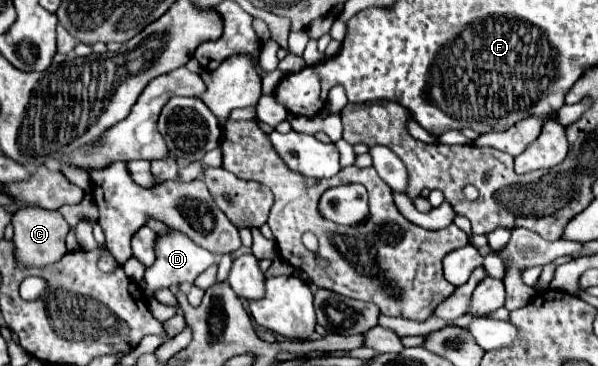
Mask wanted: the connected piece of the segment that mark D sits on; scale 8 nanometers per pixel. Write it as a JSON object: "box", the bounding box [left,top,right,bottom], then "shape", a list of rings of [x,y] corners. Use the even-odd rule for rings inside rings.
{"box":[145,233,215,295],"shape":[[[183,233],[161,235],[157,243],[157,259],[145,271],[147,291],[153,295],[153,289],[173,287],[173,285],[193,285],[195,277],[203,273],[209,265],[215,263],[215,255],[207,249],[195,245]]]}

